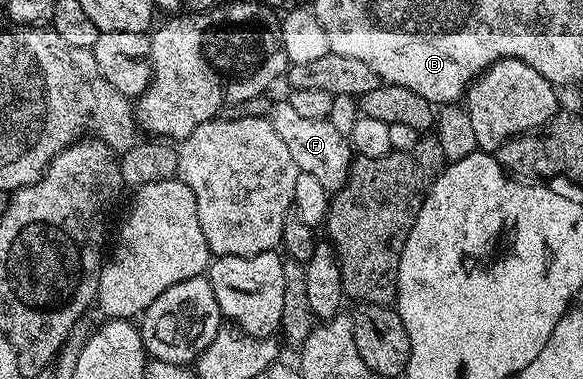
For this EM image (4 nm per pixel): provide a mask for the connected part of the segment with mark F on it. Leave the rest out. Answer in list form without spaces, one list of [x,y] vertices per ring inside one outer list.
[[[288,100],[277,103],[273,112],[270,112],[269,119],[275,132],[282,137],[283,144],[287,144],[287,148],[291,149],[291,160],[295,161],[300,173],[314,176],[330,194],[341,190],[349,176],[353,150],[348,139],[335,131],[328,119],[310,120],[299,116],[299,112],[291,107]]]

